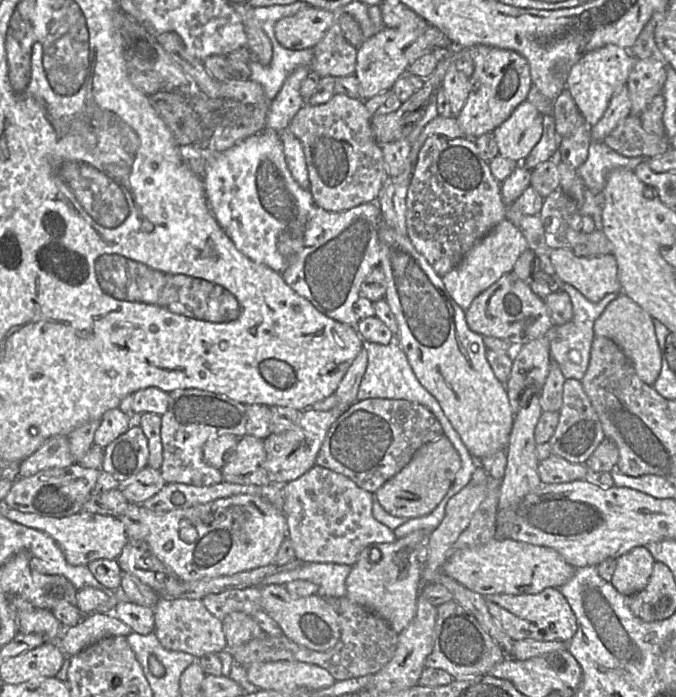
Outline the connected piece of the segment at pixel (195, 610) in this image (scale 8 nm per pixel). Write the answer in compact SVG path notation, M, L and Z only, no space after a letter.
M160 597L154 608L154 633L168 650L181 651L197 659L226 650L223 622L211 614L200 599Z

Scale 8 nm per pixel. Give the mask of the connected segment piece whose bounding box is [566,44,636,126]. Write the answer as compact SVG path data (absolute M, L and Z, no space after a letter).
M610 44L586 53L570 68L566 90L589 125L594 126L601 119L616 89L626 85L635 59L629 50Z

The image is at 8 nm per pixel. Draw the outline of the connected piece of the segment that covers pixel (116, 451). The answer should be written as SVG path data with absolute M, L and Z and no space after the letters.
M134 422L125 433L104 448L102 470L125 484L147 466L148 458L148 439Z

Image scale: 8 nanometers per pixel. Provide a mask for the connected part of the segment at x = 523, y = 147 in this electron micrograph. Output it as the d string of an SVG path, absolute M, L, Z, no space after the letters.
M528 101L519 104L510 117L498 126L492 135L499 156L522 163L543 132L543 115Z

